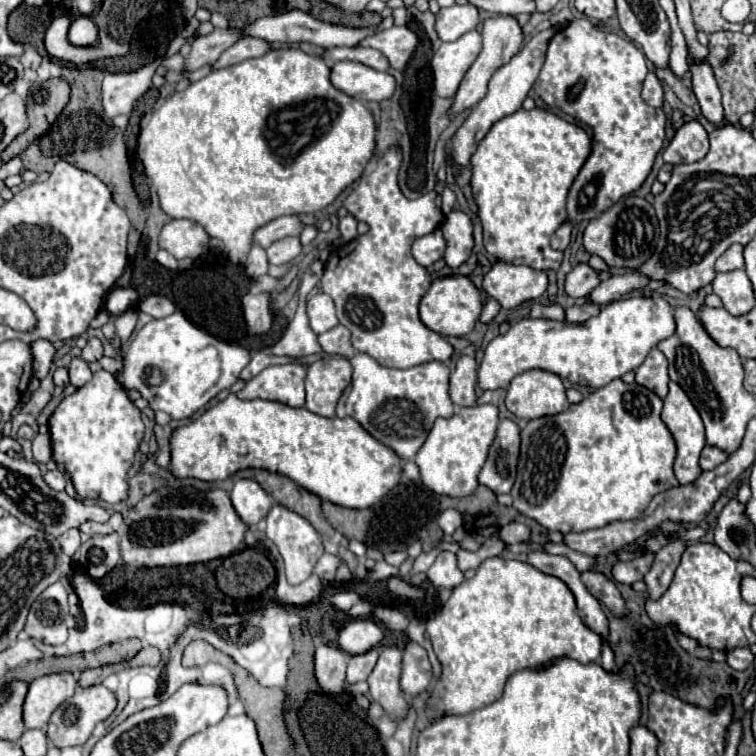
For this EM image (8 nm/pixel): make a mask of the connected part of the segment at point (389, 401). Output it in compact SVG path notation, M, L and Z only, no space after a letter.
M355 354L350 360L352 381L341 395L336 416L355 418L371 436L393 448L403 460L417 454L423 446L433 422L443 416L455 414L455 406L449 398L449 366L443 362L425 362L407 370L385 368L377 364L369 354Z

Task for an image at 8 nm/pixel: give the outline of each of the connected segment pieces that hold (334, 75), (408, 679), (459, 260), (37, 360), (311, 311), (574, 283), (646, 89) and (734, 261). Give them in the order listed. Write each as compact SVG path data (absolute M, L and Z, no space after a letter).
M341 60L331 66L331 84L361 102L381 102L395 92L395 78L391 74L353 60Z
M409 642L403 650L403 668L399 682L401 682L401 690L407 696L417 696L425 692L433 682L427 650L417 642Z
M453 210L445 216L441 230L447 240L445 262L449 268L459 268L467 262L467 258L473 252L473 224L467 214Z
M35 340L31 342L31 352L33 352L33 372L41 380L49 372L51 360L55 356L55 348L47 340Z
M323 292L315 294L307 302L307 314L309 314L309 322L311 322L311 328L315 334L323 334L339 324L337 316L335 316L333 298L329 294L323 294Z
M577 264L565 280L565 292L573 298L585 298L597 284L599 284L599 272L595 272L589 264Z
M653 70L647 74L647 78L643 82L641 96L653 108L661 108L661 104L663 104L663 86L661 86L661 82Z
M733 244L715 264L717 272L731 272L731 270L739 270L743 268L743 246L741 244Z

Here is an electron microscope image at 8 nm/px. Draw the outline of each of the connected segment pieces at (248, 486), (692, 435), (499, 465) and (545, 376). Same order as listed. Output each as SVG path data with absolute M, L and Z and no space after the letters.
M247 478L235 482L231 490L231 502L237 516L249 526L265 518L269 508L273 506L273 498L255 480Z
M669 382L669 394L667 398L663 400L663 412L661 412L661 420L665 422L665 426L669 428L669 432L673 434L675 438L675 444L677 444L677 458L675 458L675 464L673 464L673 472L675 472L675 478L679 484L689 484L693 480L697 480L697 476L701 474L701 468L699 468L699 454L705 446L705 428L701 424L701 416L699 412L693 408L691 400L687 398L687 394L681 390L679 384L675 382Z
M509 418L501 420L487 462L479 474L479 482L489 486L495 494L509 494L513 488L517 476L519 444L521 428Z
M527 370L515 376L509 384L509 398L505 404L509 412L525 420L553 416L569 408L563 380L545 370Z

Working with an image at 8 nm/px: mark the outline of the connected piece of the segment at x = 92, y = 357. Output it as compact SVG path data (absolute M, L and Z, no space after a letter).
M89 338L89 340L87 340L87 346L83 348L81 358L83 358L85 362L97 362L101 356L103 356L103 346L101 346L101 342L99 342L97 338Z

